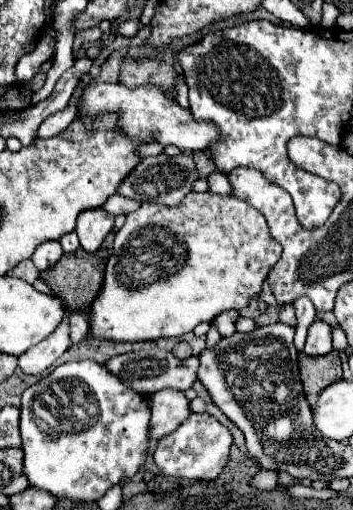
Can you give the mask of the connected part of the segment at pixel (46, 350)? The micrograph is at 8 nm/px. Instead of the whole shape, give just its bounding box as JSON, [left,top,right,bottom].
[19,313,71,375]

